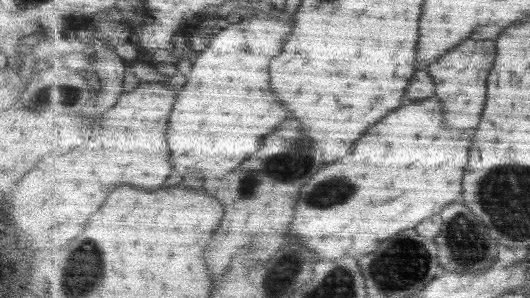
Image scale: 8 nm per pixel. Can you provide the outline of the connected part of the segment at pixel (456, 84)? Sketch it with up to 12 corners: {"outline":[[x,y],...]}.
{"outline":[[473,40],[430,65],[454,131],[480,125],[498,41]]}

